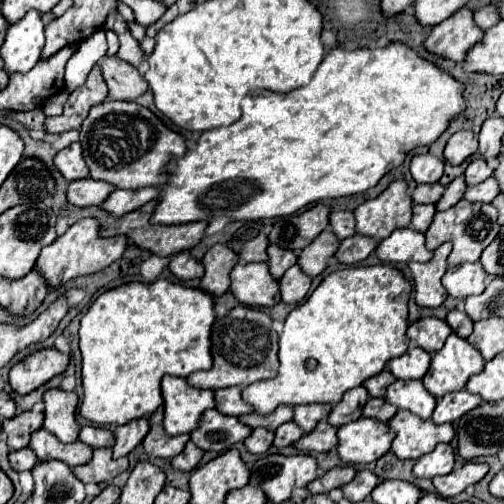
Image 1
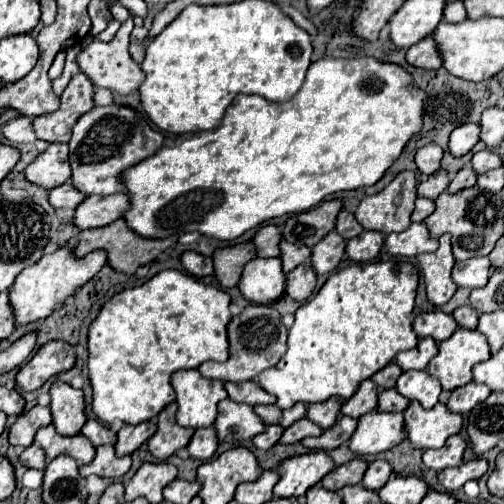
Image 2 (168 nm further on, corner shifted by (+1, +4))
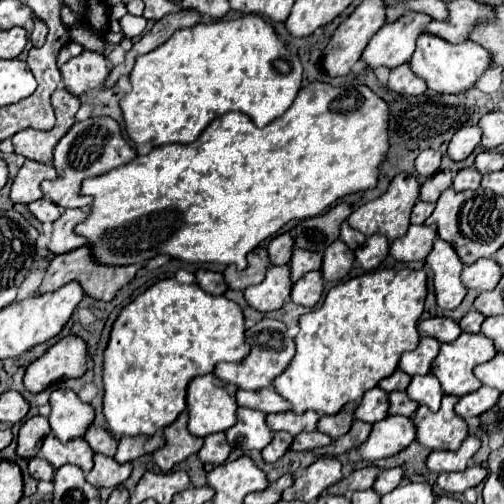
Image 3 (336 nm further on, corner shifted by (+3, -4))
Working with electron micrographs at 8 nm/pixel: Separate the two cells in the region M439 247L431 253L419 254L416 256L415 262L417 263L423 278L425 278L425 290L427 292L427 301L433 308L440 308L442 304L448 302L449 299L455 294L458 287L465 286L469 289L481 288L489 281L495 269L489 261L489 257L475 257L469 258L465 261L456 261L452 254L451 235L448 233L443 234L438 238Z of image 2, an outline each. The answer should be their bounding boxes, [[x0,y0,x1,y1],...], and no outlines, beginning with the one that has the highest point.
[[416,234,458,308],[452,257,494,288]]

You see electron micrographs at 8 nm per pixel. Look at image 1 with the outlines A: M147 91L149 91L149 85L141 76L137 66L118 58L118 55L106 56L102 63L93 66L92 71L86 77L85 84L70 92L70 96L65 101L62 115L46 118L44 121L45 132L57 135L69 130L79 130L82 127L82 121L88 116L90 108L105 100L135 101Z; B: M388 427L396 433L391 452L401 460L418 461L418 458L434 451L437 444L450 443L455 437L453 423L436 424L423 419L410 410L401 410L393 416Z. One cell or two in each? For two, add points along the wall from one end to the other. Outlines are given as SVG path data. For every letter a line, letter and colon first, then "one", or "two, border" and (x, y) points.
A: two, border (100, 64), (101, 76), (107, 87), (106, 96), (108, 99)
B: one

